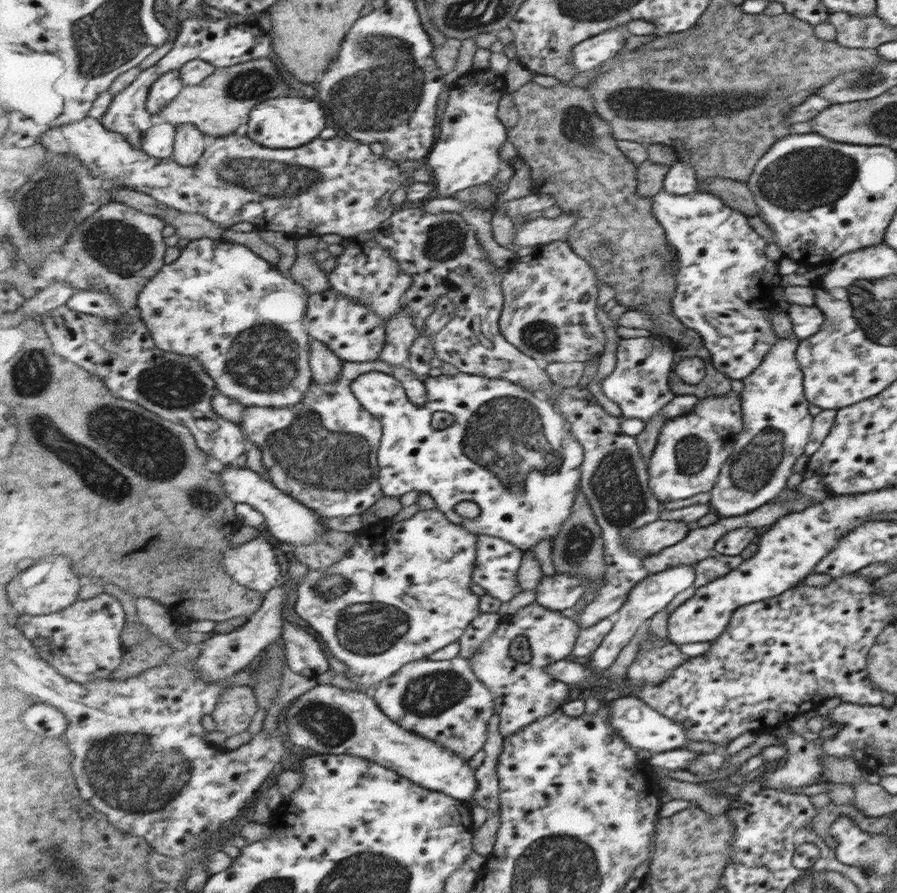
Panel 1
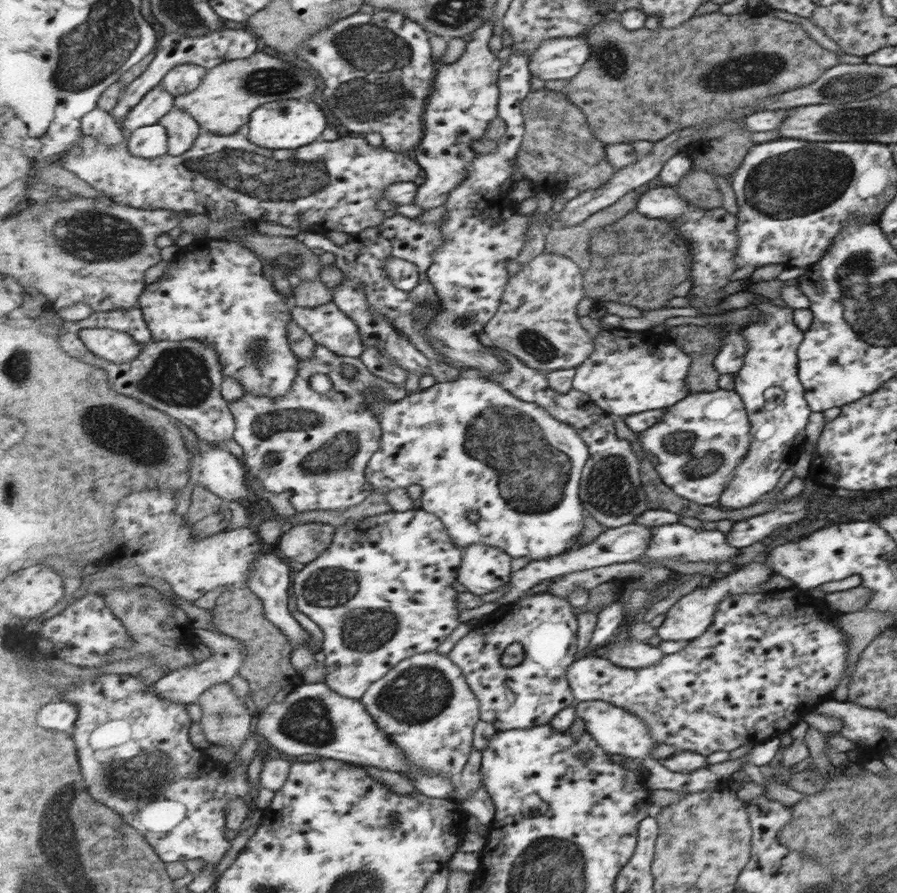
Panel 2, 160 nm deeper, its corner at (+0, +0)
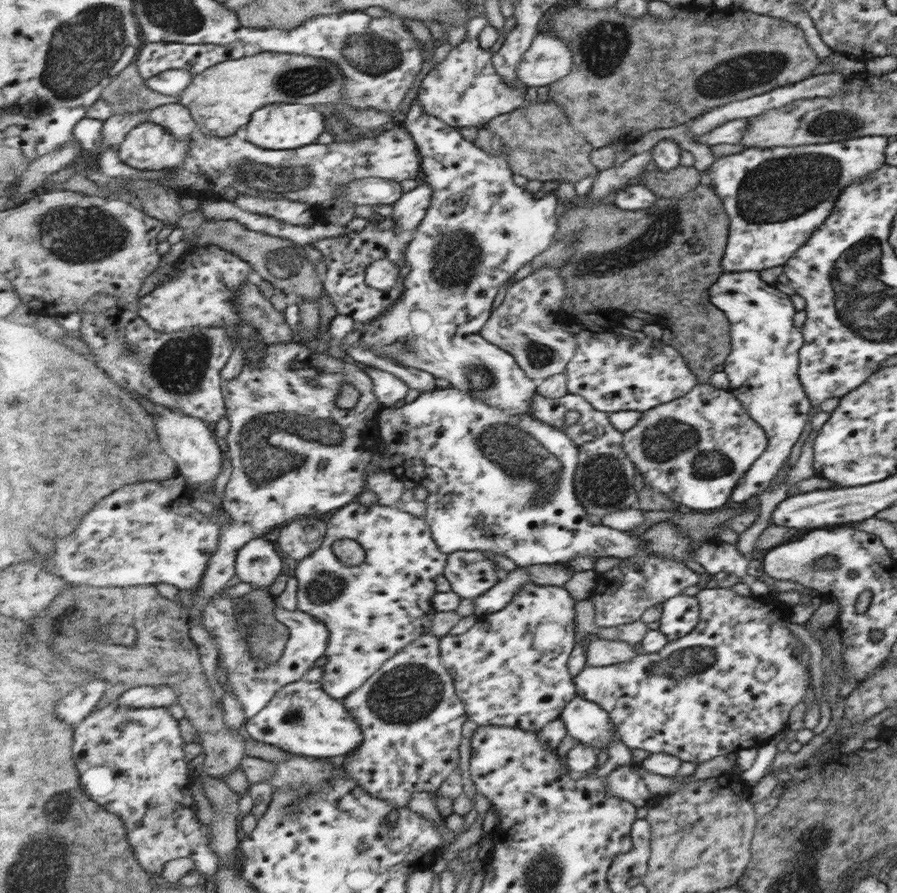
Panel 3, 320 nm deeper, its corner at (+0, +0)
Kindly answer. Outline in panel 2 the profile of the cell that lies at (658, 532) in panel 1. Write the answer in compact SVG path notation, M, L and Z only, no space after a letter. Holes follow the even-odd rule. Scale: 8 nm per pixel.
M634 522L620 526L616 529L607 528L606 531L601 534L593 544L589 544L589 546L571 549L559 556L530 561L522 569L519 569L512 574L511 580L506 586L504 597L497 601L498 606L515 603L516 600L522 598L524 592L531 590L531 588L541 584L541 582L547 579L553 579L557 576L563 576L564 574L571 574L572 572L577 572L579 570L591 570L591 568L631 562L633 560L645 558L647 549L649 549L651 540L653 540L653 529L654 527L635 524Z

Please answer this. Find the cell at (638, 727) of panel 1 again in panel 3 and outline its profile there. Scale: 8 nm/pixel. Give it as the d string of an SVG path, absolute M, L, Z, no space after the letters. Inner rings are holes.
M576 696L569 704L563 709L560 718L565 721L568 734L582 742L583 745L594 747L595 749L603 750L611 746L613 742L621 742L619 732L612 718L609 716L607 710L600 704L591 702L589 699Z

